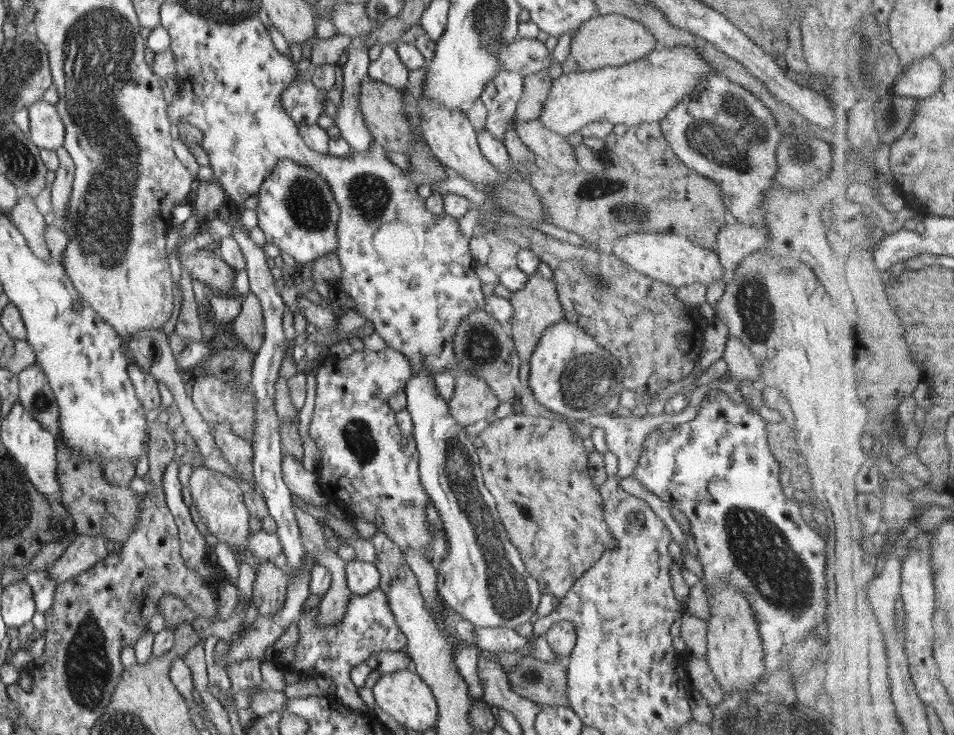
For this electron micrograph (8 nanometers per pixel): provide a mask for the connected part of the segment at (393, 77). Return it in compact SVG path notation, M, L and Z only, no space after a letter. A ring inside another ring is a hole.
M396 43L383 46L380 56L369 63L368 78L404 90L409 86L409 70L399 57Z

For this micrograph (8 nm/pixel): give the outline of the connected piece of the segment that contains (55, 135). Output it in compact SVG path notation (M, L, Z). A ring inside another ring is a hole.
M44 99L34 102L29 107L28 138L39 150L57 151L64 145L65 128L55 109L55 105Z

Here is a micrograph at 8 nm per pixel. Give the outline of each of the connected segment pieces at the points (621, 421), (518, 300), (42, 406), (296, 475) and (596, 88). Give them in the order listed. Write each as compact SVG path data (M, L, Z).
M613 414L579 419L565 417L567 422L581 422L593 428L604 429L606 446L618 458L618 473L620 479L634 474L642 443L647 434L662 423L661 417L648 414L642 417L621 417Z
M539 272L530 274L527 283L522 290L511 293L511 305L513 306L512 338L519 359L524 362L531 360L536 344L542 337L542 333L553 324L563 319L563 310L552 278L544 278Z
M36 363L17 375L19 383L19 400L24 410L34 416L37 422L53 435L59 432L58 417L60 410L56 395L52 392L46 374Z
M283 453L281 464L283 482L290 493L298 496L310 506L325 506L329 498L322 494L317 475L306 471L302 462L291 454Z
M690 46L657 47L651 54L638 60L615 67L605 66L598 70L574 71L552 81L549 94L543 102L538 121L548 130L563 137L580 133L589 122L608 121L613 125L625 124L628 127L640 123L660 122L666 113L686 95L697 91L697 82L710 71L716 71L708 58Z

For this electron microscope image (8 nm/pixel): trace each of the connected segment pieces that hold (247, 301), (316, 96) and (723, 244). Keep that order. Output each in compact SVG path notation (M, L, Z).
M249 291L243 296L242 309L231 324L233 333L236 335L236 338L238 338L239 342L244 345L244 349L249 350L250 353L253 354L252 358L254 364L254 358L256 358L265 336L265 322L263 308L261 307L259 298L252 291Z
M311 80L306 82L294 81L281 95L286 112L297 125L316 125L324 113L325 97L326 91L316 88Z
M738 222L732 227L723 226L717 234L715 246L715 252L723 266L722 280L725 283L732 282L741 260L755 251L762 250L769 239L766 225L750 226Z

